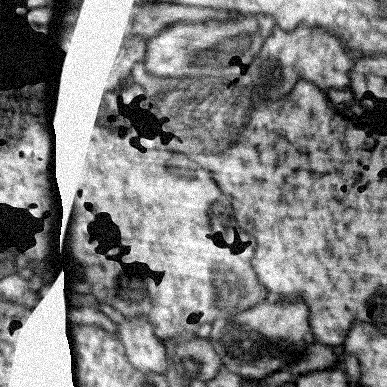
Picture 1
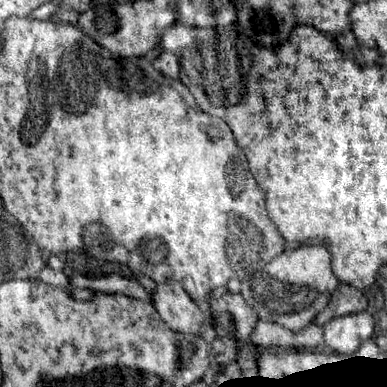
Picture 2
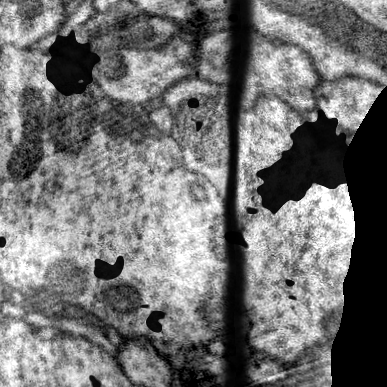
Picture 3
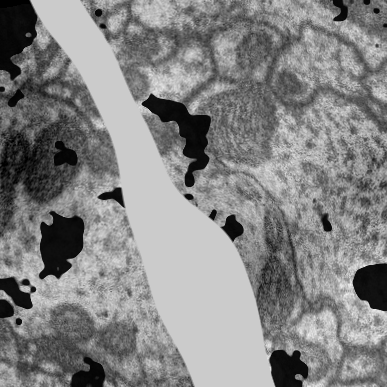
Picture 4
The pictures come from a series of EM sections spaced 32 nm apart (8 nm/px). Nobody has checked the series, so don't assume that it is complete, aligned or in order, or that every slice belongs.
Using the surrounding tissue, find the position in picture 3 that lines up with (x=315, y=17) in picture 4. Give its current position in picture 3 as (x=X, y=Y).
(x=264, y=22)

